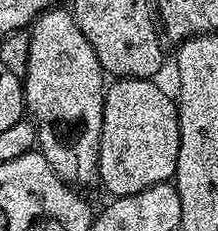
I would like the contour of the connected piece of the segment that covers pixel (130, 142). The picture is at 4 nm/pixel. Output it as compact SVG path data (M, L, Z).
M122 77L105 90L97 175L99 185L109 192L110 198L135 195L176 174L181 146L177 101L169 98L157 83L143 77Z

